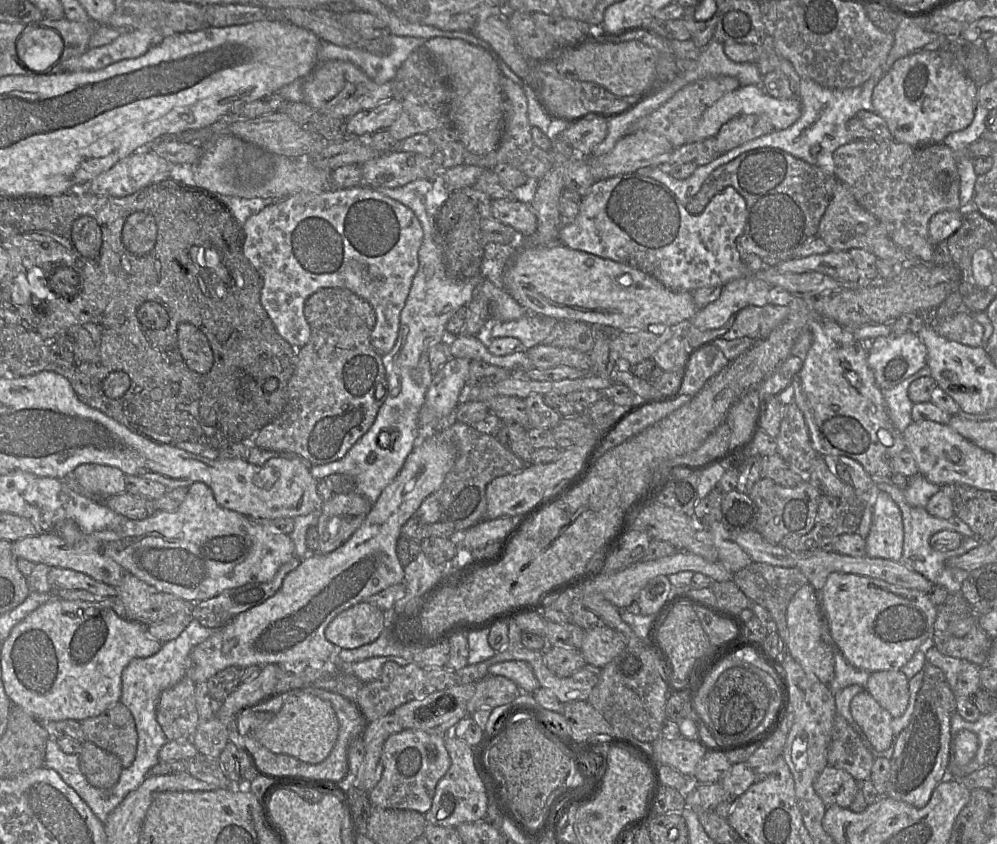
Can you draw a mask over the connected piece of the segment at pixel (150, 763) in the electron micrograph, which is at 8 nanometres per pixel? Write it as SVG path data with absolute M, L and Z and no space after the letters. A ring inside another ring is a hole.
M192 619L177 638L163 643L157 653L146 658L134 658L124 668L122 672L122 692L119 701L130 710L134 718L138 733L138 744L133 763L131 766L122 769L119 780L111 788L92 786L80 769L79 756L64 753L58 746L57 739L48 738L44 766L57 771L62 779L88 804L102 823L106 822L110 812L122 802L129 792L141 785L149 775L151 768L160 761L159 751L168 739L156 718L159 697L163 691L174 686L185 677L192 649L205 641L214 631L215 629L205 627L198 620Z

